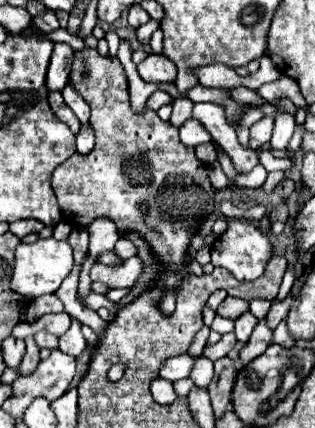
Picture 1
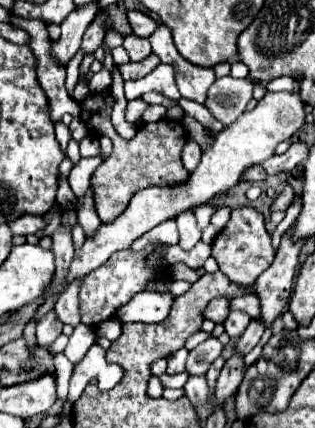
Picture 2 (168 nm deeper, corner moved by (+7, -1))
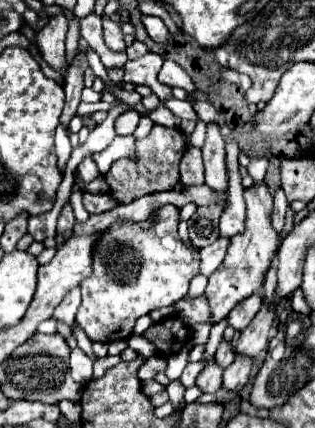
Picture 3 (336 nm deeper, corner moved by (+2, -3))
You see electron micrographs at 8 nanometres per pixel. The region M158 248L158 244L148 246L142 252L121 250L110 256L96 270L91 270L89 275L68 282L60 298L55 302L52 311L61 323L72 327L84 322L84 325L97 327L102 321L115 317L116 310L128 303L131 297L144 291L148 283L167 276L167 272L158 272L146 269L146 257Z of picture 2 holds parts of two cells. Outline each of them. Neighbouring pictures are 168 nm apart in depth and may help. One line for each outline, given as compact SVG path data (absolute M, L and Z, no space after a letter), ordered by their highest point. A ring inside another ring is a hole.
M158 244L148 246L142 252L134 253L130 249L118 251L96 270L91 270L89 275L84 277L78 295L80 322L84 322L84 325L92 325L94 328L97 327L102 321L115 317L116 310L128 303L131 297L144 291L148 283L166 277L167 272L146 269L144 264L146 257L152 254L155 248L158 248Z
M80 277L68 282L52 309L58 320L64 325L74 327L81 321L78 295L83 279L84 277Z

